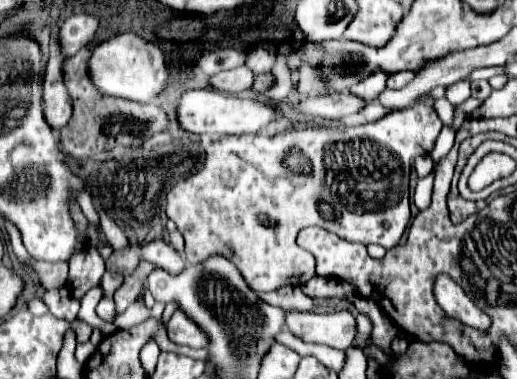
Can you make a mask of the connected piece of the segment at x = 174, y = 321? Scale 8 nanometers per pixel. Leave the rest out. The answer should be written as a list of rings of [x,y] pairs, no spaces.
[[[175,311],[173,317],[169,319],[167,335],[177,345],[207,347],[207,335],[195,323],[191,323],[181,311]]]

